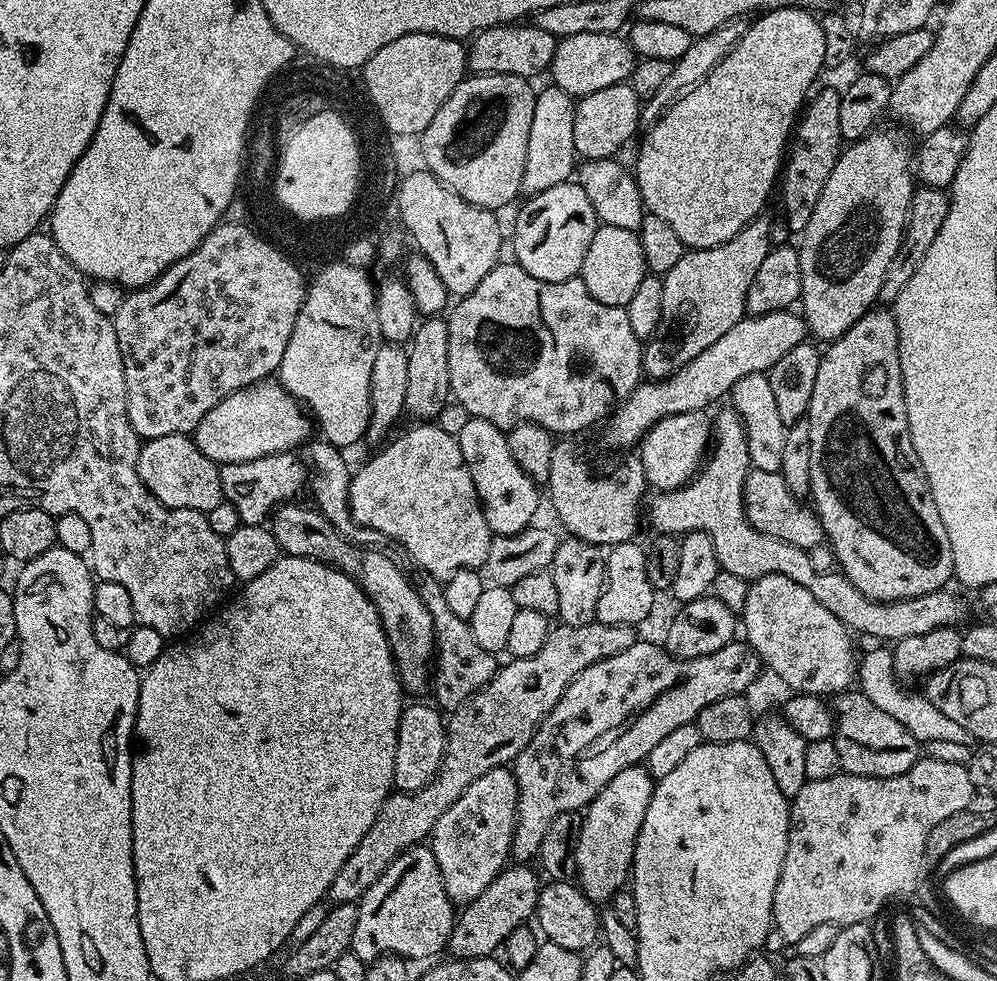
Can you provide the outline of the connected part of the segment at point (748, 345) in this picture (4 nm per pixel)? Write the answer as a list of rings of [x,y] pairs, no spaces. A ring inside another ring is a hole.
[[[796,310],[771,312],[761,316],[745,315],[714,346],[706,346],[698,358],[682,366],[675,374],[659,382],[641,382],[630,393],[628,399],[613,411],[607,421],[608,440],[616,450],[631,449],[639,445],[646,433],[657,424],[663,416],[699,412],[711,409],[715,400],[720,400],[731,393],[738,378],[763,372],[767,374],[775,363],[786,358],[799,344],[805,343],[809,335],[808,326],[803,315]]]

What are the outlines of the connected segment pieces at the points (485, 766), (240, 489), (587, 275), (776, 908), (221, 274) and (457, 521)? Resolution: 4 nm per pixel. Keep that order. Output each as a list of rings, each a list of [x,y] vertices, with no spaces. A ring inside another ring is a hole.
[[[597,620],[586,626],[557,623],[549,631],[546,642],[542,642],[538,654],[530,654],[530,658],[512,658],[505,668],[504,665],[497,667],[492,681],[476,689],[447,717],[448,741],[436,777],[417,792],[393,791],[388,795],[386,802],[382,802],[382,810],[378,810],[378,818],[374,818],[374,826],[366,830],[354,854],[350,854],[350,858],[342,862],[342,870],[334,874],[327,899],[333,905],[359,902],[398,854],[431,837],[438,818],[462,798],[462,790],[466,790],[474,778],[482,778],[486,770],[502,768],[515,761],[535,734],[536,727],[550,710],[554,710],[566,686],[570,686],[586,666],[622,654],[622,650],[630,650],[637,642],[637,629],[630,624],[610,626]]]
[[[279,452],[250,462],[230,462],[220,465],[222,494],[226,503],[234,506],[241,524],[264,524],[276,511],[277,507],[297,499],[300,491],[305,491],[310,480],[310,473],[305,461],[297,453]]]
[[[600,224],[594,238],[590,238],[586,258],[582,258],[582,266],[578,273],[579,279],[586,282],[586,290],[590,290],[590,294],[594,294],[598,302],[606,302],[606,306],[627,308],[630,298],[634,298],[645,274],[644,255],[639,235],[622,226]]]
[[[928,754],[921,755],[906,774],[894,778],[841,774],[808,780],[790,800],[786,858],[778,886],[774,886],[772,903],[775,935],[780,935],[788,946],[794,946],[798,938],[814,930],[814,926],[822,926],[822,922],[847,926],[871,921],[871,916],[878,915],[887,900],[915,890],[920,872],[925,871],[926,842],[932,831],[944,824],[946,818],[973,807],[976,795],[977,786],[965,765],[963,768],[952,760]]]
[[[221,222],[210,230],[210,234],[206,234],[206,238],[202,238],[202,242],[193,252],[174,262],[154,283],[129,291],[125,295],[128,297],[114,311],[112,325],[118,334],[118,350],[122,350],[122,366],[126,370],[126,414],[137,436],[150,441],[154,438],[195,433],[203,416],[210,414],[210,410],[214,410],[214,406],[218,406],[222,398],[249,388],[259,380],[269,379],[279,369],[286,342],[290,338],[290,330],[294,330],[294,318],[298,318],[298,310],[306,291],[306,276],[304,280],[303,274],[283,254],[281,249],[268,248],[267,244],[262,244],[244,228],[227,227]]]
[[[420,422],[409,432],[404,432],[400,437],[389,439],[387,443],[379,449],[381,450],[377,456],[372,456],[360,469],[351,473],[352,481],[348,487],[348,505],[352,511],[352,519],[359,522],[363,528],[373,528],[388,537],[393,545],[405,548],[412,555],[412,560],[421,569],[421,573],[433,576],[435,580],[441,582],[451,578],[459,568],[471,568],[473,570],[483,569],[486,562],[486,554],[490,554],[490,542],[493,535],[490,526],[486,526],[486,518],[484,517],[484,507],[480,505],[480,499],[476,493],[474,482],[470,478],[470,470],[466,466],[466,462],[462,458],[462,450],[458,446],[455,435],[450,431],[447,432],[444,428],[439,428],[439,423],[436,422]]]

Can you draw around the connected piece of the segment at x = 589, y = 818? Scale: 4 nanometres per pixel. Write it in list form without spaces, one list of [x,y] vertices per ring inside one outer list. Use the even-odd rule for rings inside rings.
[[[647,767],[627,768],[622,774],[614,774],[614,778],[610,778],[605,788],[583,809],[580,833],[574,845],[574,880],[588,900],[611,901],[629,883],[634,850],[653,787],[654,781]]]

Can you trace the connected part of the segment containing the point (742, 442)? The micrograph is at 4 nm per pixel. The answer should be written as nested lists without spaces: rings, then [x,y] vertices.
[[[725,406],[712,420],[712,442],[710,451],[700,466],[700,471],[692,477],[692,481],[674,489],[673,492],[657,491],[651,497],[646,508],[646,520],[656,527],[655,531],[660,534],[683,534],[686,532],[705,532],[710,534],[710,542],[714,542],[714,550],[718,554],[718,562],[723,571],[730,574],[738,574],[738,578],[749,582],[762,578],[766,574],[782,574],[786,578],[794,578],[798,586],[806,586],[834,618],[848,625],[853,633],[861,632],[864,636],[873,636],[873,641],[889,640],[895,642],[902,638],[914,638],[914,634],[930,634],[930,630],[939,628],[954,628],[963,625],[964,619],[968,616],[968,604],[955,592],[957,589],[952,586],[939,588],[936,592],[915,596],[909,600],[871,600],[869,596],[864,596],[854,582],[850,582],[844,577],[844,573],[839,570],[833,572],[819,572],[816,564],[811,560],[809,553],[798,546],[790,546],[790,542],[782,542],[779,538],[770,538],[770,534],[762,534],[750,526],[750,522],[744,513],[744,479],[752,468],[750,462],[750,450],[746,442],[746,430],[740,416],[735,408]]]

